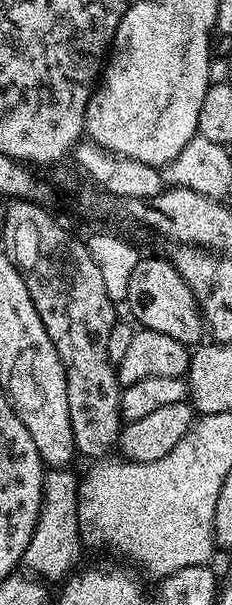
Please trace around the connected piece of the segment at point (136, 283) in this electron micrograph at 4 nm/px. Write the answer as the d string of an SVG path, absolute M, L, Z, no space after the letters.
M142 257L138 265L134 265L126 307L132 310L131 318L145 331L166 333L166 337L174 337L174 341L182 341L185 345L199 344L205 338L206 328L194 293L190 293L190 285L182 281L178 269L174 269L167 258Z

